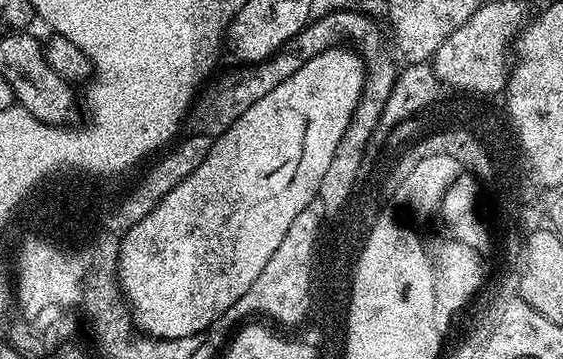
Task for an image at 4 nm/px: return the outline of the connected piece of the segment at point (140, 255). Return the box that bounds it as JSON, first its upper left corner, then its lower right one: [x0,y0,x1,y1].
[116,46,364,338]

